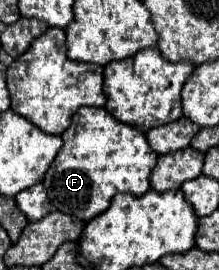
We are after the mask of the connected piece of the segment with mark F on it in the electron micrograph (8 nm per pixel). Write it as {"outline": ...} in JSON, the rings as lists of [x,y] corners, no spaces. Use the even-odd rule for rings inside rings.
{"outline":[[[81,107],[71,121],[71,127],[61,135],[63,147],[45,173],[43,185],[55,209],[77,219],[91,221],[107,211],[115,193],[143,195],[151,183],[151,169],[157,153],[147,145],[143,131],[115,121],[103,107]]]}

